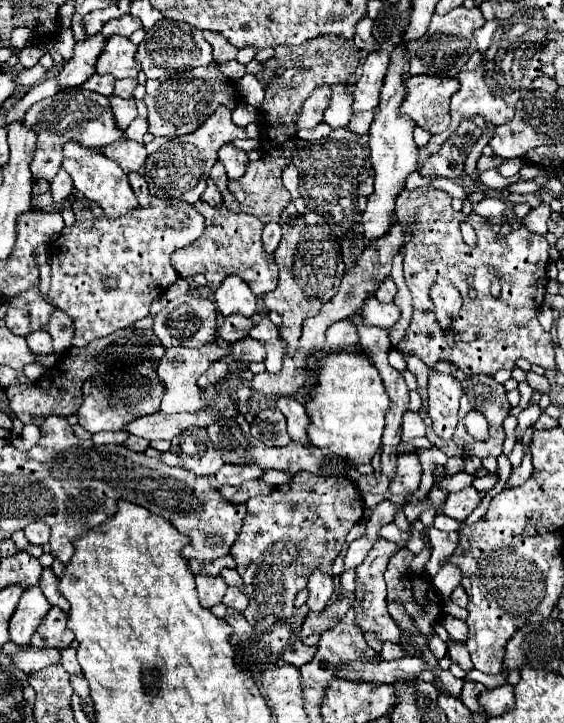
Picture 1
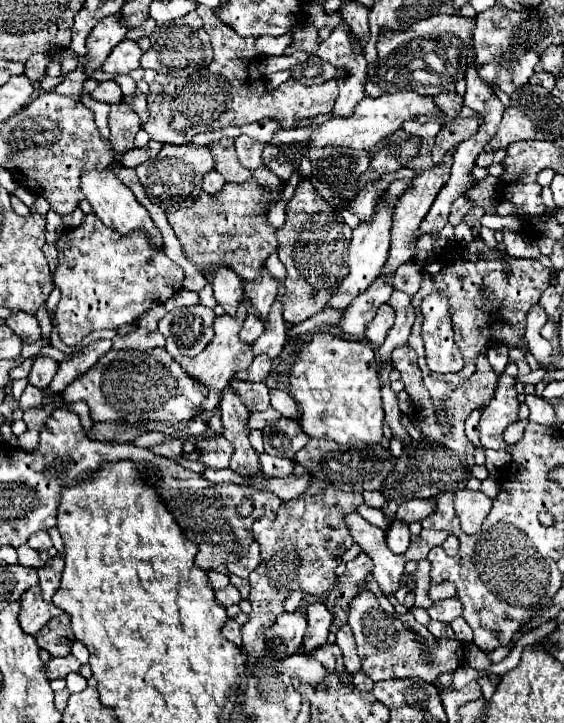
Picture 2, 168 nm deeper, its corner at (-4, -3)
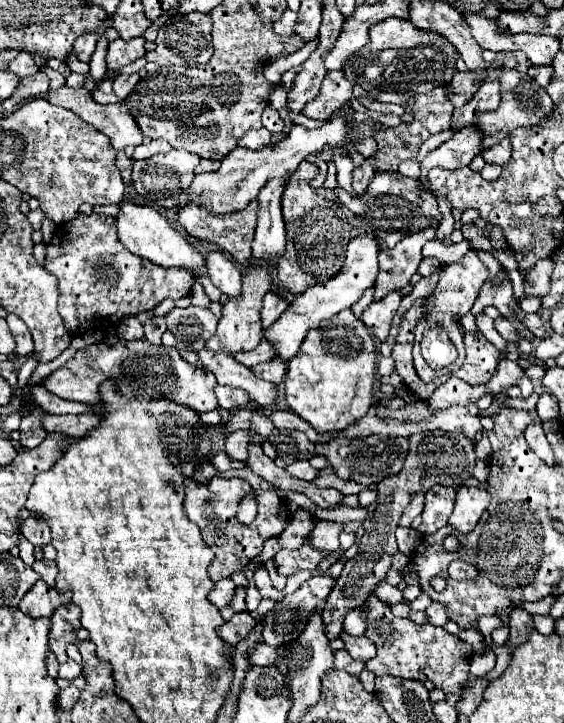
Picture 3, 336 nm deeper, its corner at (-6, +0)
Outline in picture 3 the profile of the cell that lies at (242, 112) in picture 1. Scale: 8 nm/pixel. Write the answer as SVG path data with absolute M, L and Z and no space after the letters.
M266 128L250 130L240 138L238 144L242 148L264 148L264 144L272 144L272 134Z

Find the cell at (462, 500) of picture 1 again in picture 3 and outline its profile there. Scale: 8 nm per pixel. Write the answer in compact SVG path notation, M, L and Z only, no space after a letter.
M460 486L456 492L456 504L450 514L448 526L452 526L462 534L468 534L470 530L474 530L488 504L490 504L490 494L486 490Z

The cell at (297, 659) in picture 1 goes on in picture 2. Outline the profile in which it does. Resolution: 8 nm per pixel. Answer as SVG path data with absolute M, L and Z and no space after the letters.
M324 645L324 647L318 647L316 651L310 651L310 653L304 653L306 657L310 659L316 659L320 661L326 669L330 671L342 671L344 665L342 665L342 651L338 645Z

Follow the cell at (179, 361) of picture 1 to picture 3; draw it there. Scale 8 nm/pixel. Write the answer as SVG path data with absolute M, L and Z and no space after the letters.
M254 268L250 272L246 272L242 276L242 294L238 298L230 298L224 306L222 306L222 320L218 322L218 330L216 334L206 342L208 350L228 350L230 354L240 352L240 350L252 350L258 346L258 342L262 340L264 328L262 328L262 318L260 318L260 310L262 310L262 298L266 296L266 292L272 286L272 274L266 268Z

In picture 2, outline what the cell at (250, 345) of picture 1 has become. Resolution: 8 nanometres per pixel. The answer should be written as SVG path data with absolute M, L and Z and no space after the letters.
M261 354L260 359L262 361L258 361L258 357L256 357L245 372L235 375L236 378L242 379L242 381L264 381L272 369L272 359L265 354Z

